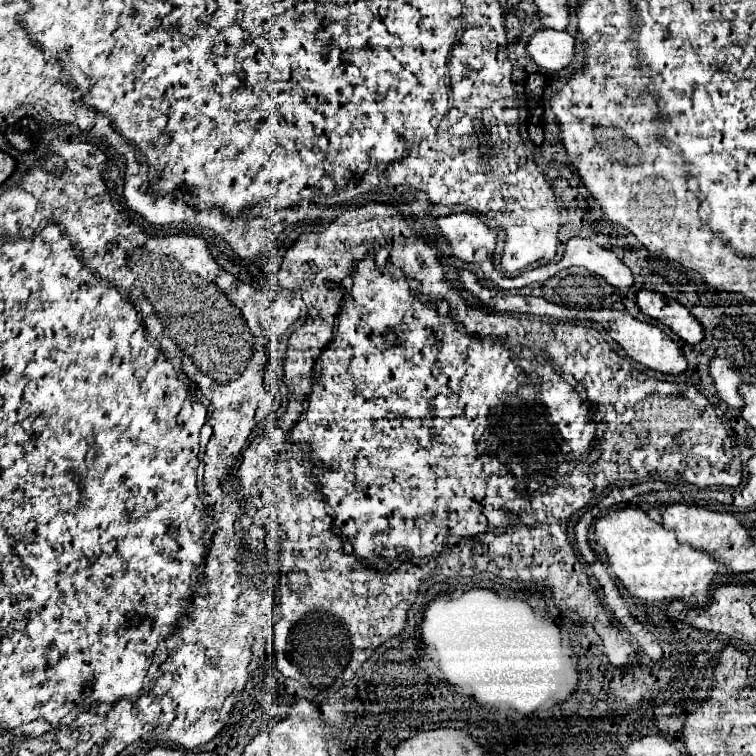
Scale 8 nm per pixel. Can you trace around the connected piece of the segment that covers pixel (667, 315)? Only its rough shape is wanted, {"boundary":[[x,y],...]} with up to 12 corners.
{"boundary":[[642,289],[644,315],[670,327],[682,341],[704,339],[702,325],[678,301]]}

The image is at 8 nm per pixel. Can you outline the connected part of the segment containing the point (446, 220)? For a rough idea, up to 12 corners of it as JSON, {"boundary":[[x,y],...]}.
{"boundary":[[464,211],[434,217],[456,259],[490,267],[497,233]]}

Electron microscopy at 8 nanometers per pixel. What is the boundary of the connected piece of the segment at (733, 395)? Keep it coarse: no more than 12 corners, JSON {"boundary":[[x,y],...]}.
{"boundary":[[714,357],[710,377],[720,401],[734,409],[744,405],[738,395],[742,379],[732,361]]}

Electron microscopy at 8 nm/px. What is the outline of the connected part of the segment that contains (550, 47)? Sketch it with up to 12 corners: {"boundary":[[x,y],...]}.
{"boundary":[[536,29],[526,53],[540,69],[570,65],[574,37]]}

